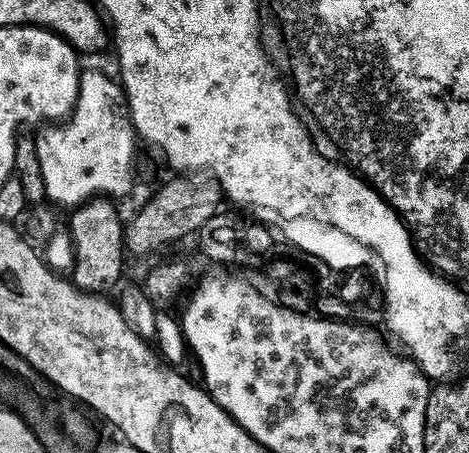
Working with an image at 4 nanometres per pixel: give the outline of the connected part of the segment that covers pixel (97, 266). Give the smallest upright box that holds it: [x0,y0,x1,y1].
[69,196,127,293]

